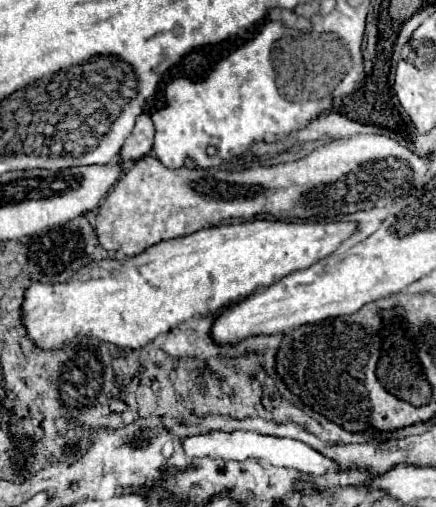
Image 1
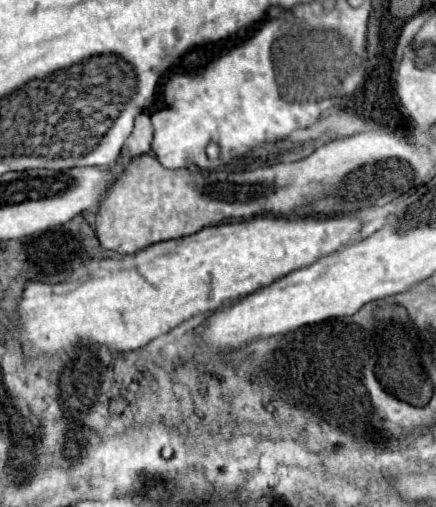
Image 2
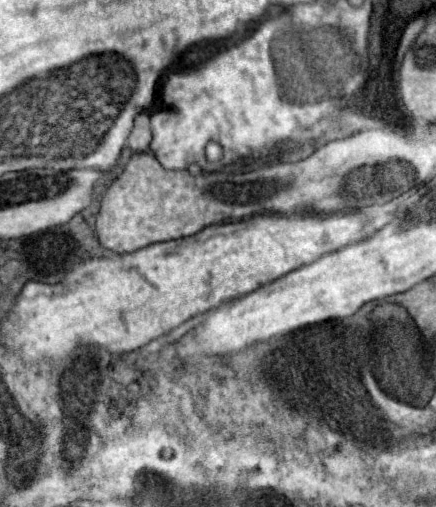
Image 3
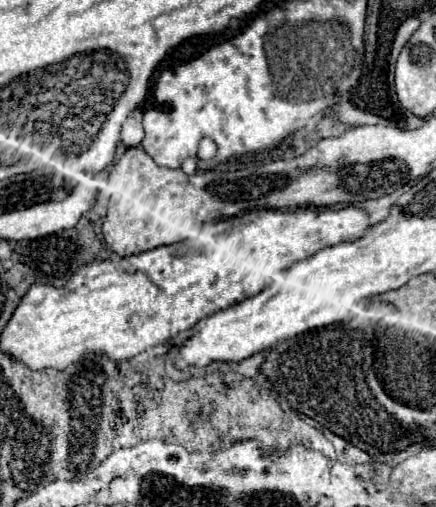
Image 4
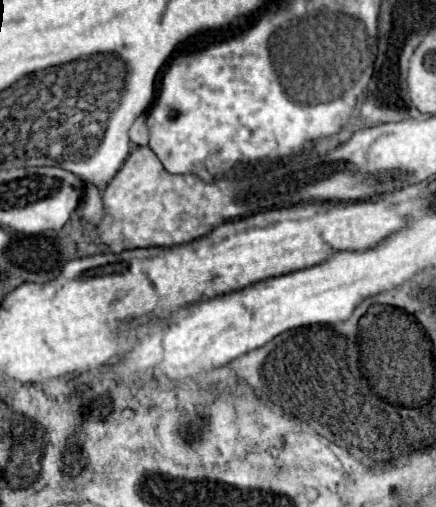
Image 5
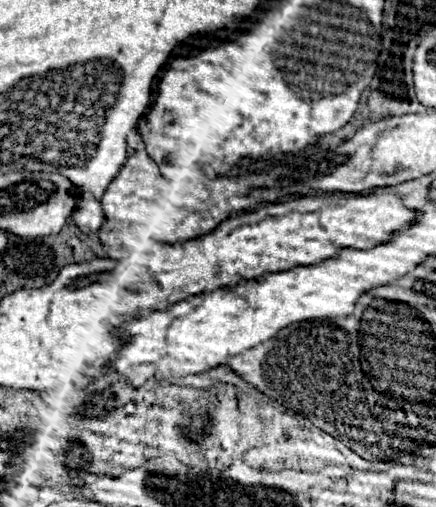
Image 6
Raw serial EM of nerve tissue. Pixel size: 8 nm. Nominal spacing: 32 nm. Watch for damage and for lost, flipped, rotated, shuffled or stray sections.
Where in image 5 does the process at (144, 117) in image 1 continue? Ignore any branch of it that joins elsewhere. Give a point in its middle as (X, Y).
(139, 135)

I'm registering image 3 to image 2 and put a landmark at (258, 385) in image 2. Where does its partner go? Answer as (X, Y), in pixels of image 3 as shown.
(258, 385)

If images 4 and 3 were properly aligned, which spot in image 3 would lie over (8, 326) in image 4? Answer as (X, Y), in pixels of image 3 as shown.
(1, 323)

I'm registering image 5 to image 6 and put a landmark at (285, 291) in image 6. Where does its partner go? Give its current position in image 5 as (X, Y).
(282, 296)

